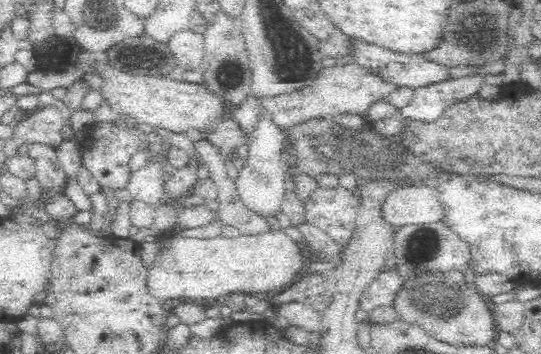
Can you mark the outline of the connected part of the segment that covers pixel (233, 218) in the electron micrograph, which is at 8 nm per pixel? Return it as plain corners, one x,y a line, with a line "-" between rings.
204,140
194,143
199,157
209,168
209,178
218,187
218,198
213,205
216,217
224,224
236,227
242,234
254,234
254,232
267,232
271,227
266,221
266,216
258,216
241,202
235,188
235,180
230,179
225,171
225,162
220,161
211,146

